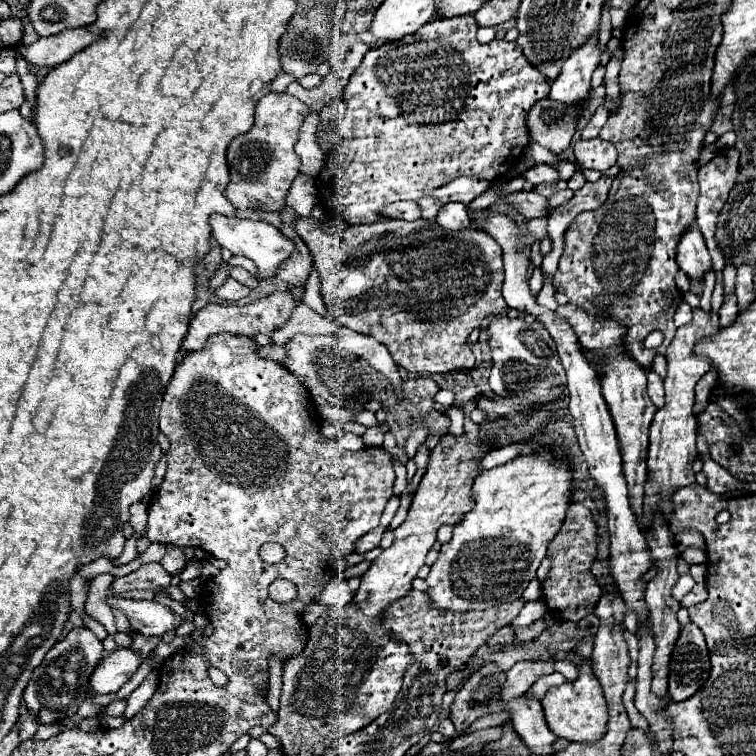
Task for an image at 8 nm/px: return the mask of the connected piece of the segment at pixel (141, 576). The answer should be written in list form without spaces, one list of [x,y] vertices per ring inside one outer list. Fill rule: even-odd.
[[[148,563],[148,565],[140,565],[138,571],[126,575],[126,577],[116,577],[112,583],[112,589],[116,593],[124,593],[124,591],[132,591],[132,589],[162,589],[170,585],[170,573],[166,573],[166,569],[160,563]]]

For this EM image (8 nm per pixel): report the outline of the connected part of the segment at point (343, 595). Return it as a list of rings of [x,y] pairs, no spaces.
[[[334,577],[326,585],[324,593],[318,595],[314,601],[322,603],[322,605],[328,605],[328,607],[332,607],[332,605],[334,607],[344,607],[346,603],[350,603],[350,599],[352,599],[352,591],[348,587],[347,580]]]

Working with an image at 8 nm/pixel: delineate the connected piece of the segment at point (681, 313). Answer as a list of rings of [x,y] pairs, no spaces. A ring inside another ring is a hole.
[[[680,303],[680,307],[676,309],[676,315],[674,315],[676,327],[682,327],[682,325],[690,323],[690,319],[692,319],[692,307],[688,303]]]

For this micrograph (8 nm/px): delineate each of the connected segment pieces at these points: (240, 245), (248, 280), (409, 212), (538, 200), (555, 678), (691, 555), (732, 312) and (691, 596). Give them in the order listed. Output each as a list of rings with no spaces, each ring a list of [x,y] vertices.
[[[216,213],[216,215],[210,217],[210,225],[212,225],[212,235],[214,235],[214,239],[218,241],[220,247],[226,247],[232,255],[248,257],[258,265],[260,279],[268,279],[268,277],[276,275],[278,265],[282,261],[286,261],[290,257],[290,253],[294,251],[294,241],[284,237],[276,227],[262,223],[262,221],[232,219],[232,217],[224,217],[224,215]]]
[[[230,267],[230,277],[234,277],[236,281],[240,281],[240,283],[244,283],[244,285],[250,285],[250,289],[254,289],[256,285],[258,285],[258,279],[256,277],[252,277],[246,269],[242,269],[242,267]]]
[[[400,201],[400,203],[392,203],[392,205],[384,207],[382,217],[398,217],[398,219],[414,221],[420,217],[420,209],[414,201]]]
[[[520,191],[514,195],[506,195],[504,201],[514,207],[516,211],[520,211],[524,217],[534,219],[534,217],[548,217],[550,209],[548,209],[548,199],[534,193],[534,191]]]
[[[554,672],[550,675],[545,675],[540,677],[528,690],[528,694],[536,698],[539,701],[542,701],[545,697],[547,691],[554,686],[561,685],[562,683],[565,683],[566,679],[565,677],[558,672]]]
[[[688,547],[686,551],[684,551],[684,555],[682,555],[682,559],[688,561],[689,565],[694,564],[707,564],[708,558],[706,552],[703,549]]]
[[[728,293],[724,297],[724,303],[722,303],[718,313],[720,313],[720,325],[722,327],[728,327],[738,317],[738,301],[736,301],[734,293]]]
[[[700,583],[700,585],[694,585],[692,587],[692,591],[680,601],[680,605],[682,607],[692,607],[692,605],[696,605],[696,603],[702,603],[702,601],[706,601],[708,599],[708,591],[706,591],[706,585],[704,583]]]

